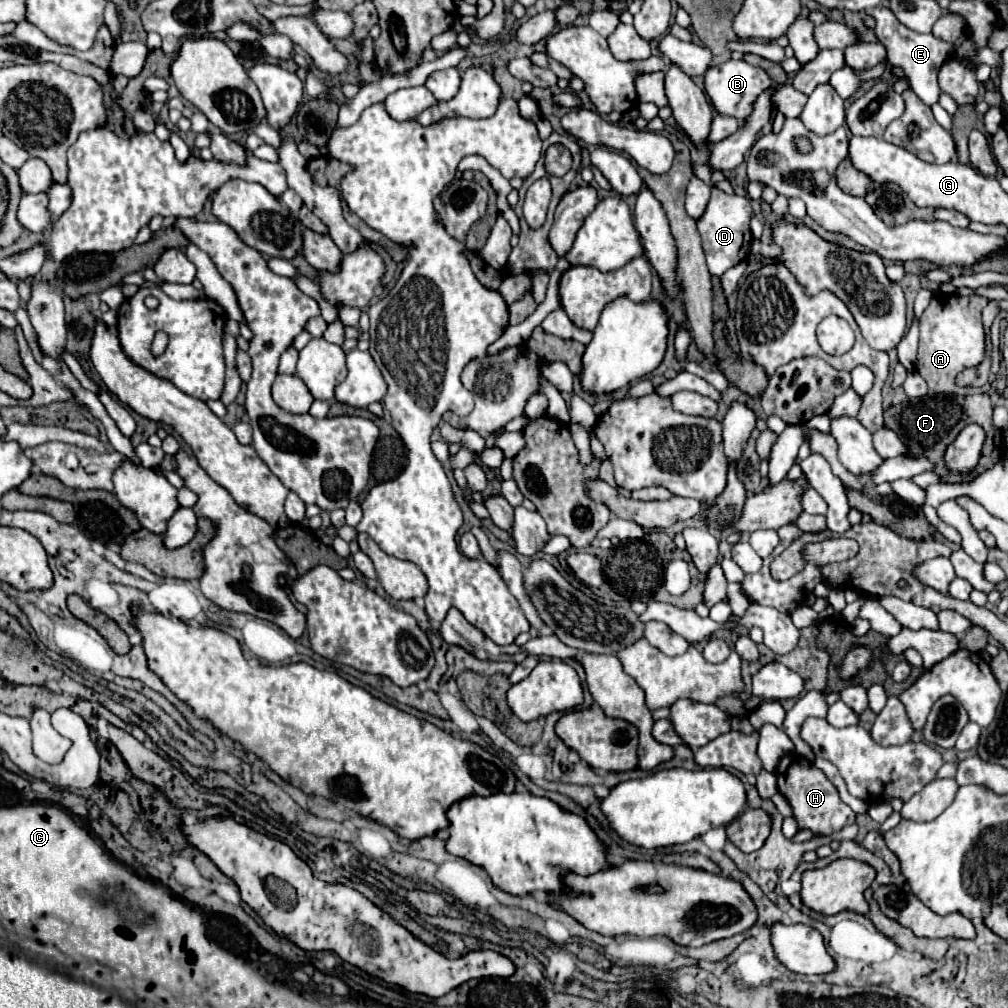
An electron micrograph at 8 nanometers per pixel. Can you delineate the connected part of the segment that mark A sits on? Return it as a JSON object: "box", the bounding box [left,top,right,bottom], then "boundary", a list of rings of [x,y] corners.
{"box":[917,294,989,394],"boundary":[[[937,294],[919,318],[919,354],[917,372],[935,394],[971,394],[973,390],[955,384],[957,374],[963,368],[977,366],[985,354],[985,332],[981,324],[981,310],[989,300],[983,296],[959,296],[959,294]]]}

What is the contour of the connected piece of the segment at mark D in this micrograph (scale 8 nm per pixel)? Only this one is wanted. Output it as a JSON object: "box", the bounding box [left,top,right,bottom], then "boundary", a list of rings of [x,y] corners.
{"box":[697,186,753,276],"boundary":[[[711,186],[711,200],[703,216],[697,220],[697,230],[703,238],[707,266],[713,272],[713,276],[723,276],[725,270],[739,264],[741,260],[747,260],[753,242],[753,236],[749,232],[749,218],[751,218],[751,204],[745,196],[737,196],[737,194],[729,196],[717,186]]]}

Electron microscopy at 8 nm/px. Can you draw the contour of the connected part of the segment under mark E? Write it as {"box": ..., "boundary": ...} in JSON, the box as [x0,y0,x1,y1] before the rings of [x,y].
{"box":[871,6,953,104],"boundary":[[[875,6],[871,10],[871,16],[875,18],[875,34],[877,40],[887,48],[887,58],[893,66],[903,68],[905,76],[911,82],[911,90],[927,104],[935,104],[939,98],[939,86],[937,86],[937,74],[947,56],[953,54],[953,44],[937,40],[933,34],[919,34],[911,32],[909,28],[903,28],[899,20],[895,20],[895,14],[887,6]]]}

